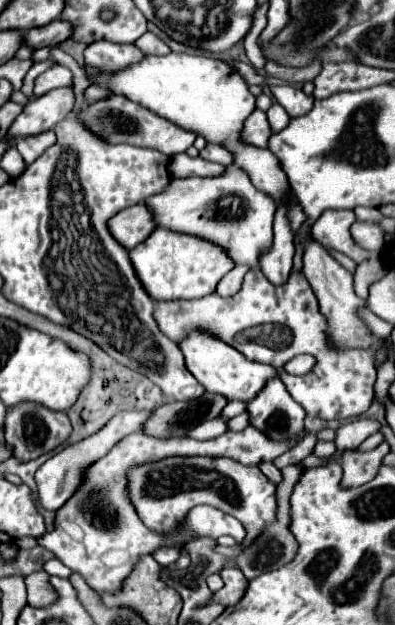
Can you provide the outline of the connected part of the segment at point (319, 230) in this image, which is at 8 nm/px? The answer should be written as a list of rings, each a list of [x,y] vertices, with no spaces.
[[[325,210],[319,216],[319,222],[311,226],[311,232],[317,242],[321,242],[327,248],[339,250],[357,264],[371,258],[373,254],[359,248],[351,236],[349,236],[349,226],[355,222],[353,210]]]

